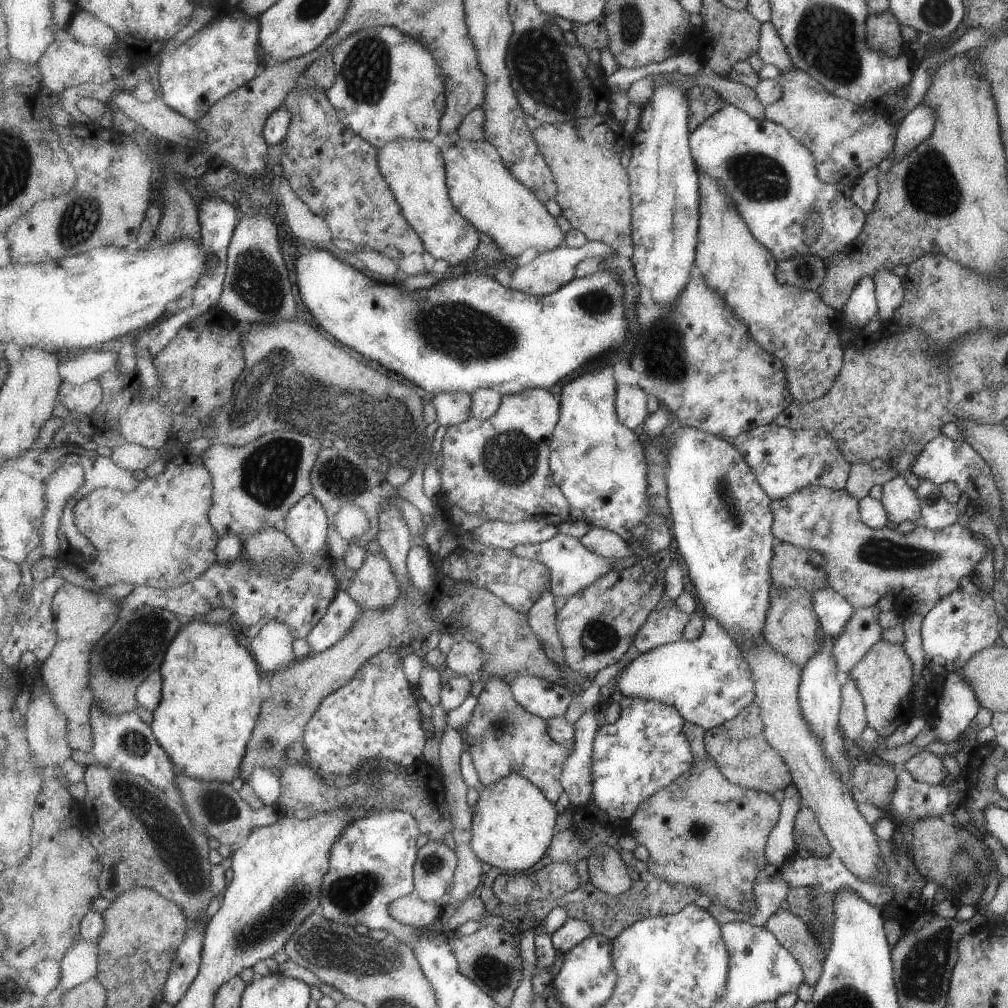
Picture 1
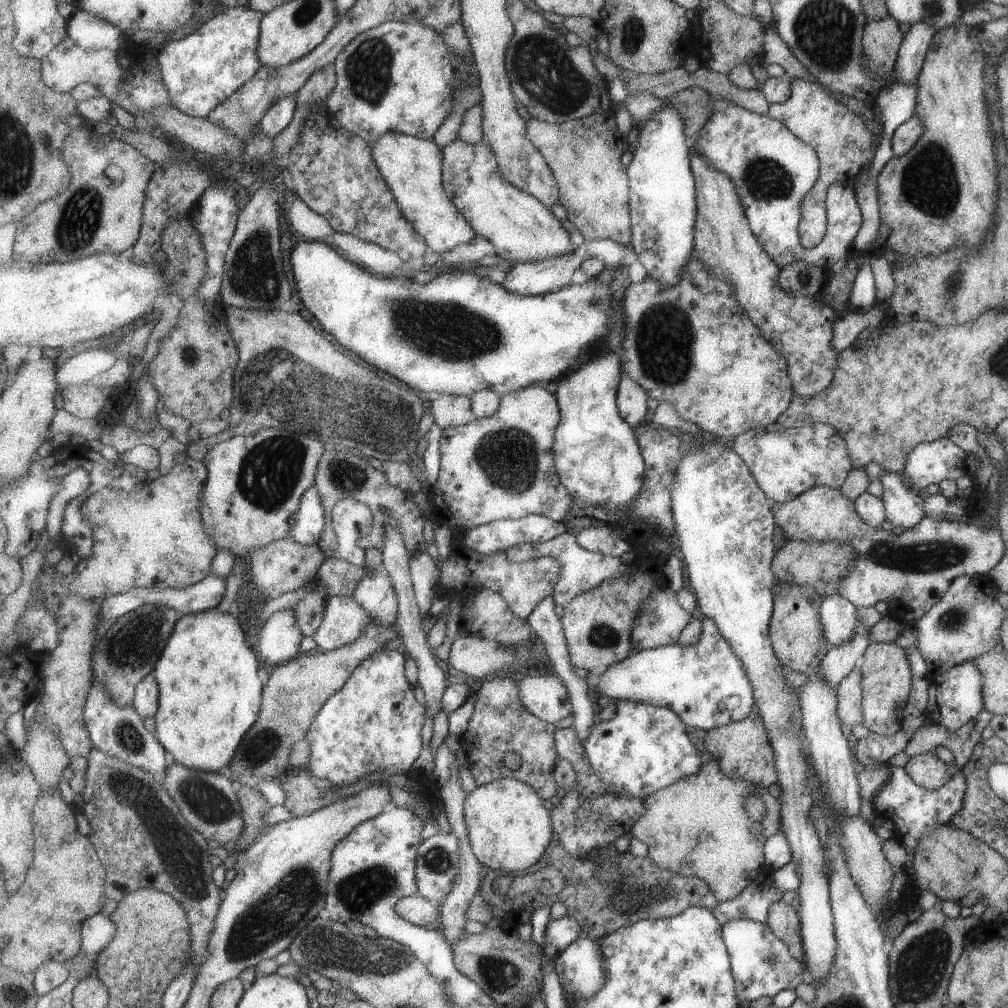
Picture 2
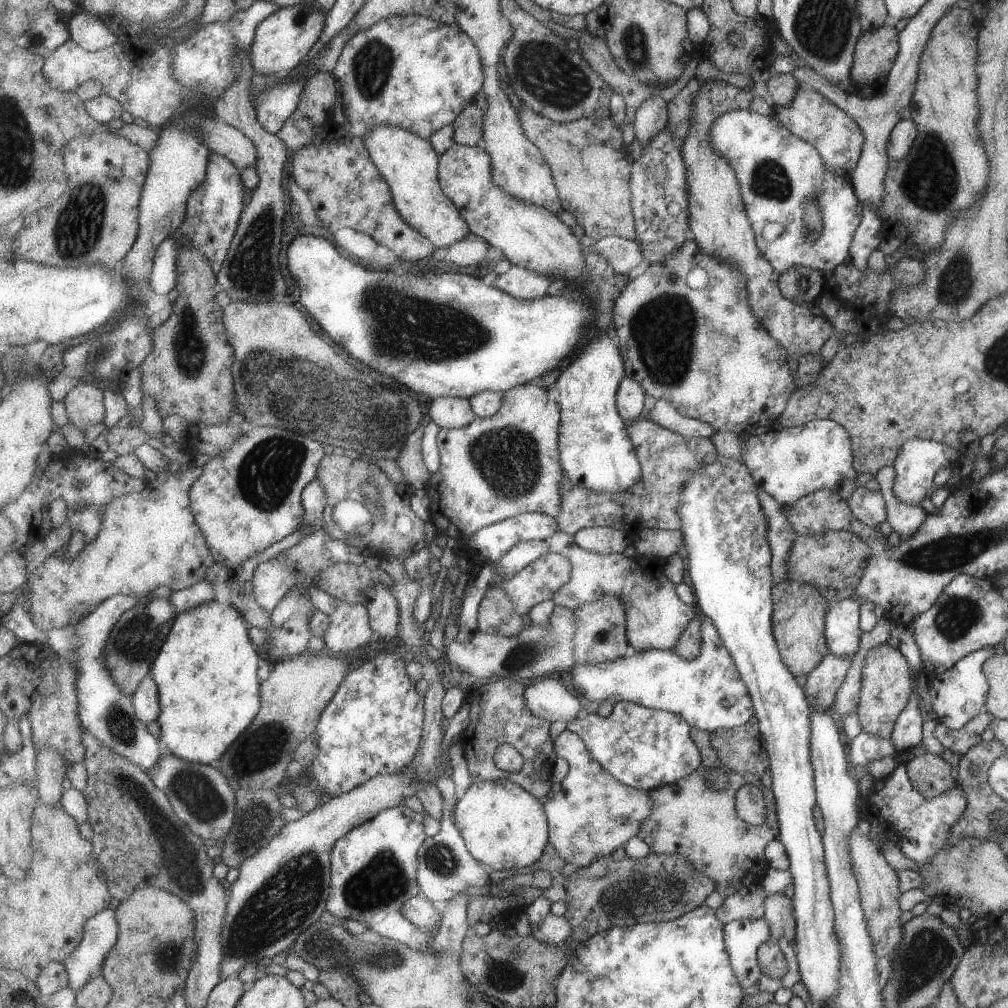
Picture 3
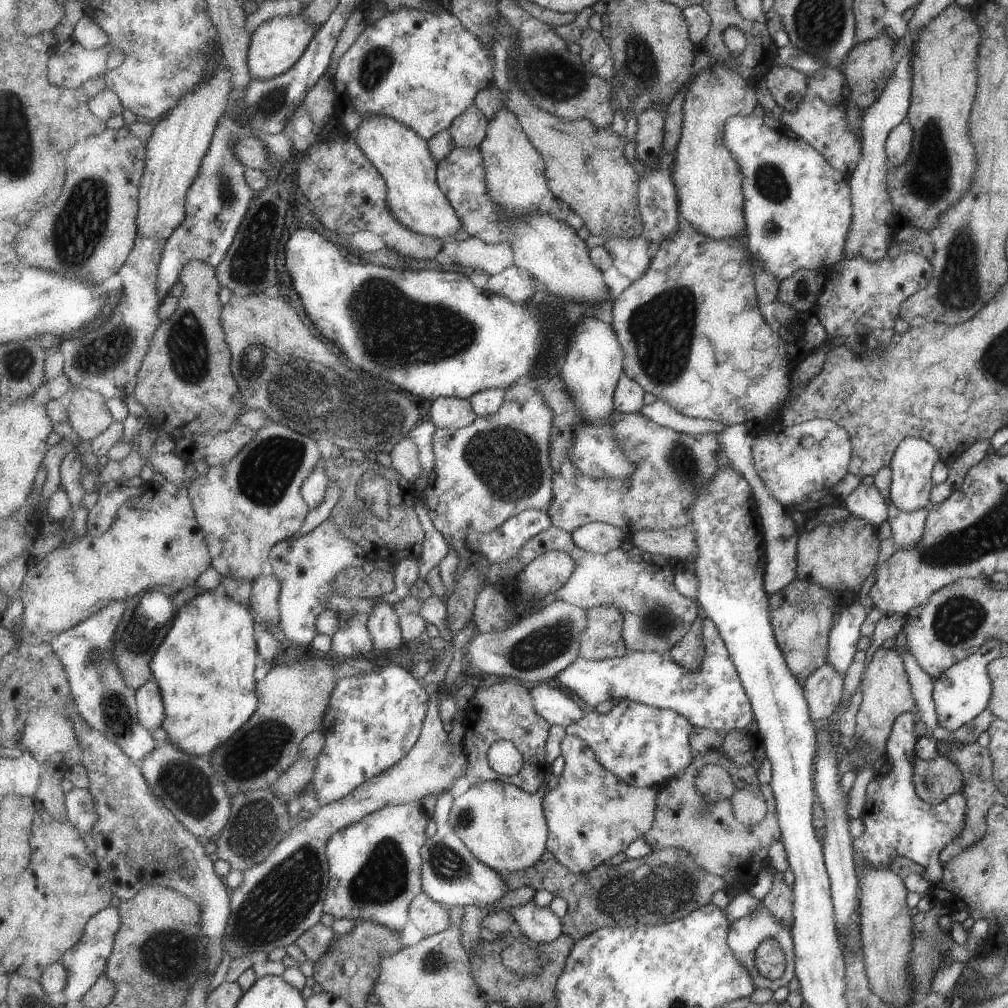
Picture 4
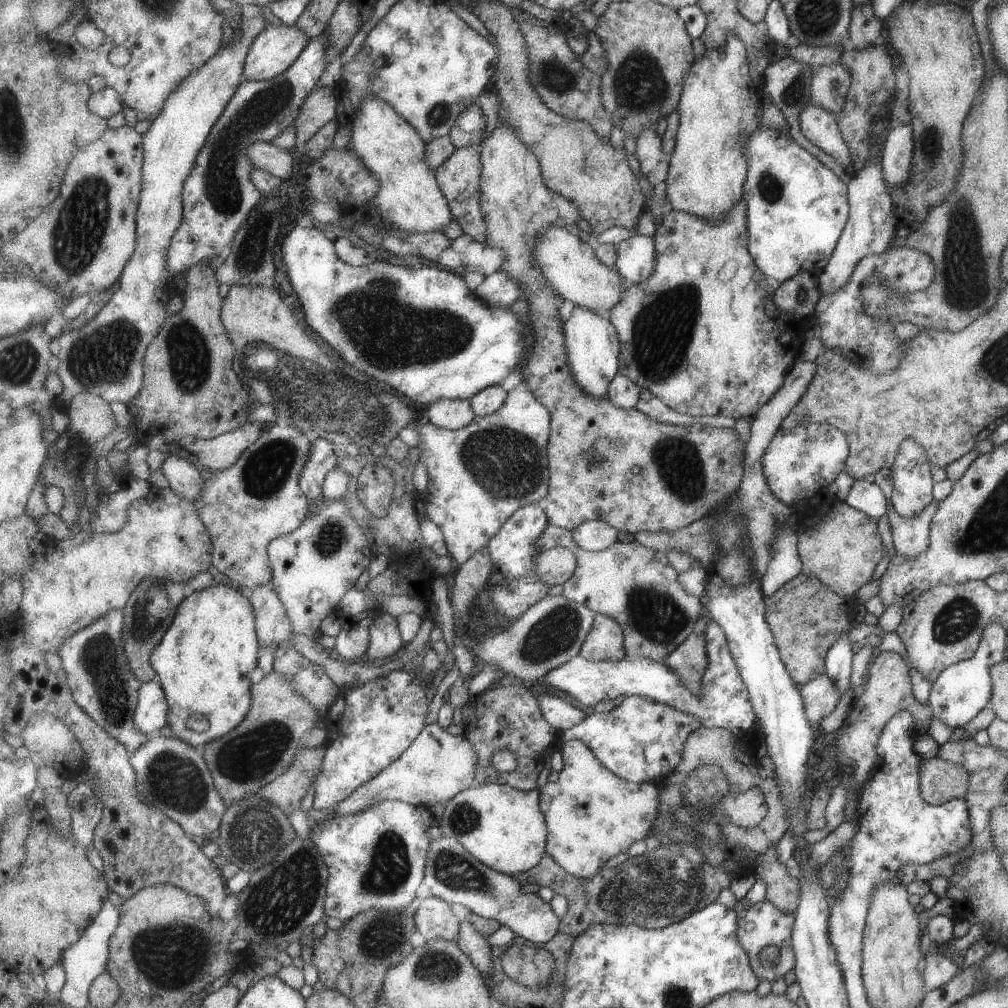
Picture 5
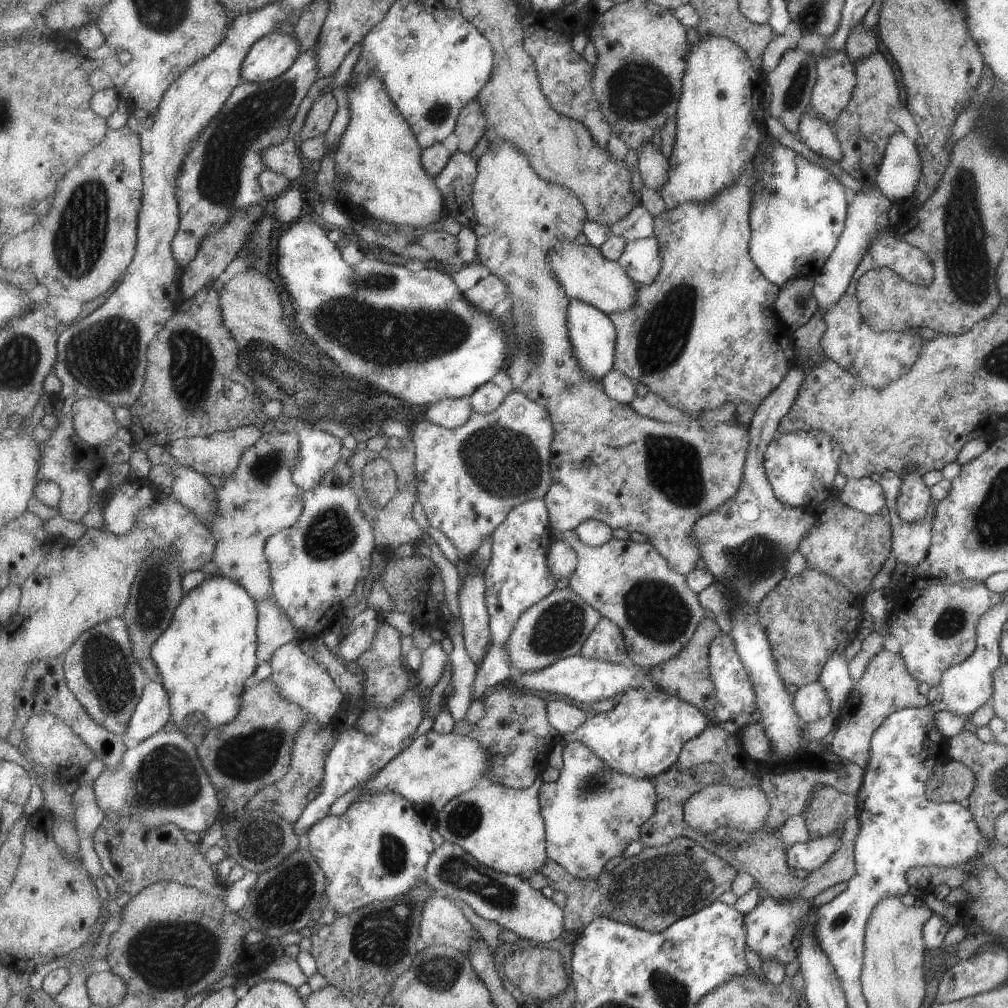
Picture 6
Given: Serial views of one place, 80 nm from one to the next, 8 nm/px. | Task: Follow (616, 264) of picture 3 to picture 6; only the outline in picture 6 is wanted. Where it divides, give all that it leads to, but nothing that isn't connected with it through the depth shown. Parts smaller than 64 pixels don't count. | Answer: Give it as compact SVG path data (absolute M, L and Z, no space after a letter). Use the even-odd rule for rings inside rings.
M653 237L628 241L619 262L626 274L634 278L641 287L653 284L662 271L662 248Z

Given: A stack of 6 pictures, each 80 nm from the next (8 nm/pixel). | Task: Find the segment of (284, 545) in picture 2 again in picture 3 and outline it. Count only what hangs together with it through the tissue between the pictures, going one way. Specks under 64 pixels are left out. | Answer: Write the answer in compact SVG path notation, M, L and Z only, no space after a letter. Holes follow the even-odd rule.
M279 554L267 562L260 563L252 580L256 602L263 610L271 614L282 602L287 592L291 592L297 586L297 576L299 572L283 564L279 560Z

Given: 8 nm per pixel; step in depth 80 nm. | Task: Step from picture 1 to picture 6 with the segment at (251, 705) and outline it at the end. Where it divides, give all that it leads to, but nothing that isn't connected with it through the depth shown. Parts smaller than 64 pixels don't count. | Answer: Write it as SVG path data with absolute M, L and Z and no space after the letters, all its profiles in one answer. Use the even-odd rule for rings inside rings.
M217 573L181 599L170 627L152 651L159 678L170 694L172 720L196 741L240 714L245 680L261 662L257 660L257 601L239 581Z

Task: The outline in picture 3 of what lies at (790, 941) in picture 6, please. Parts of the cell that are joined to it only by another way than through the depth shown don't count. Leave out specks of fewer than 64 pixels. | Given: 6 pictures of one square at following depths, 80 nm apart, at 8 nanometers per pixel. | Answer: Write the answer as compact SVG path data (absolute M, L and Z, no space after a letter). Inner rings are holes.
M738 919L732 921L724 928L724 936L726 937L726 944L728 952L730 953L730 960L735 976L739 978L747 998L751 995L765 995L770 998L780 988L789 989L793 984L800 981L801 974L799 974L799 966L797 966L796 950L794 946L786 942L783 937L777 940L777 944L787 961L787 970L785 974L779 979L773 979L763 974L763 970L759 968L759 960L757 960L759 946L765 943L770 936L770 931L764 919Z

